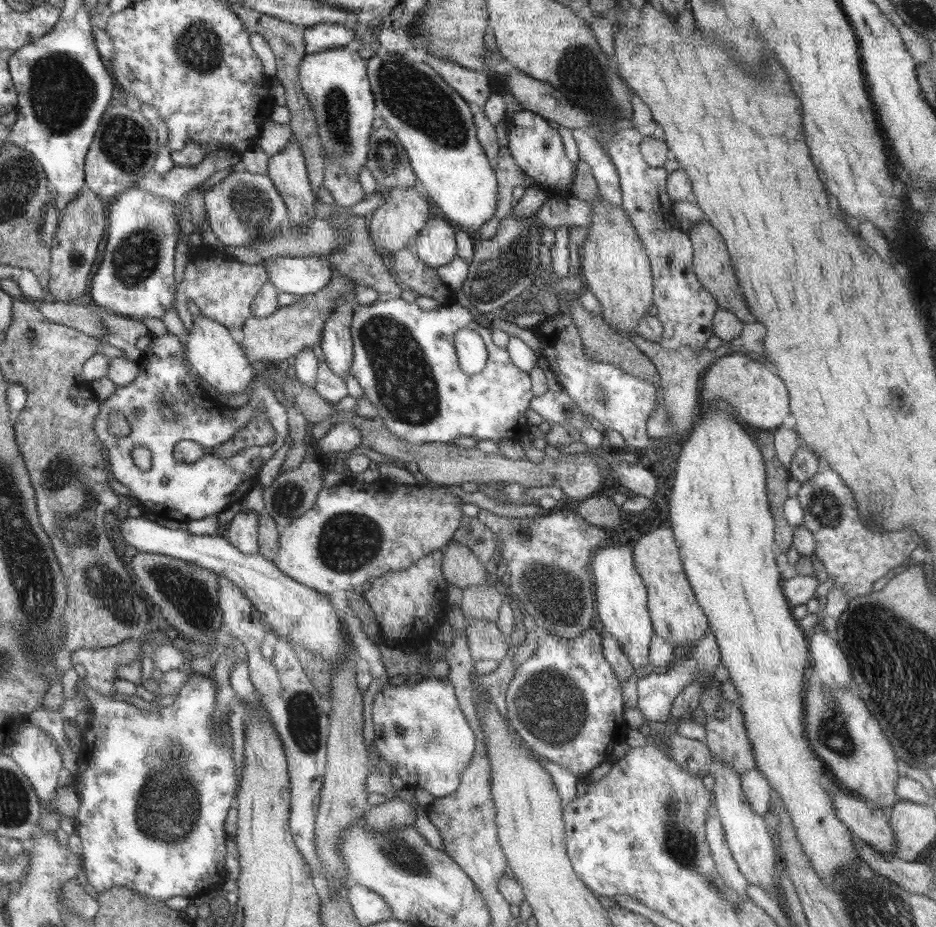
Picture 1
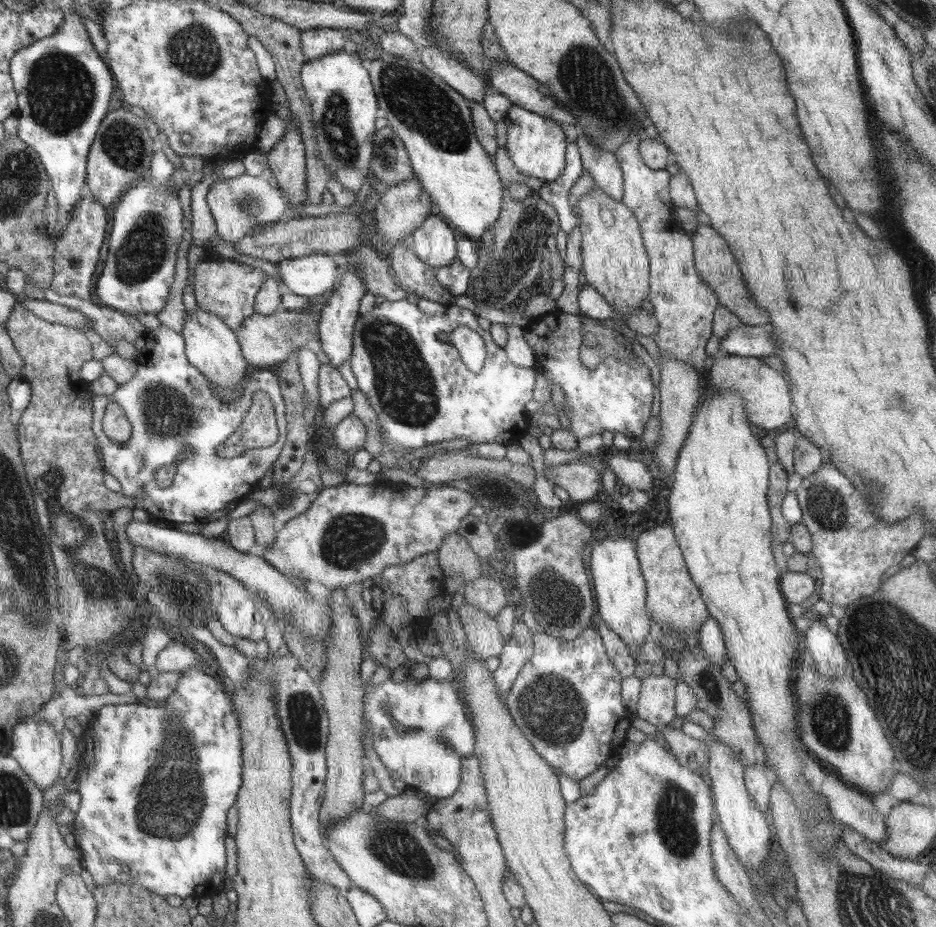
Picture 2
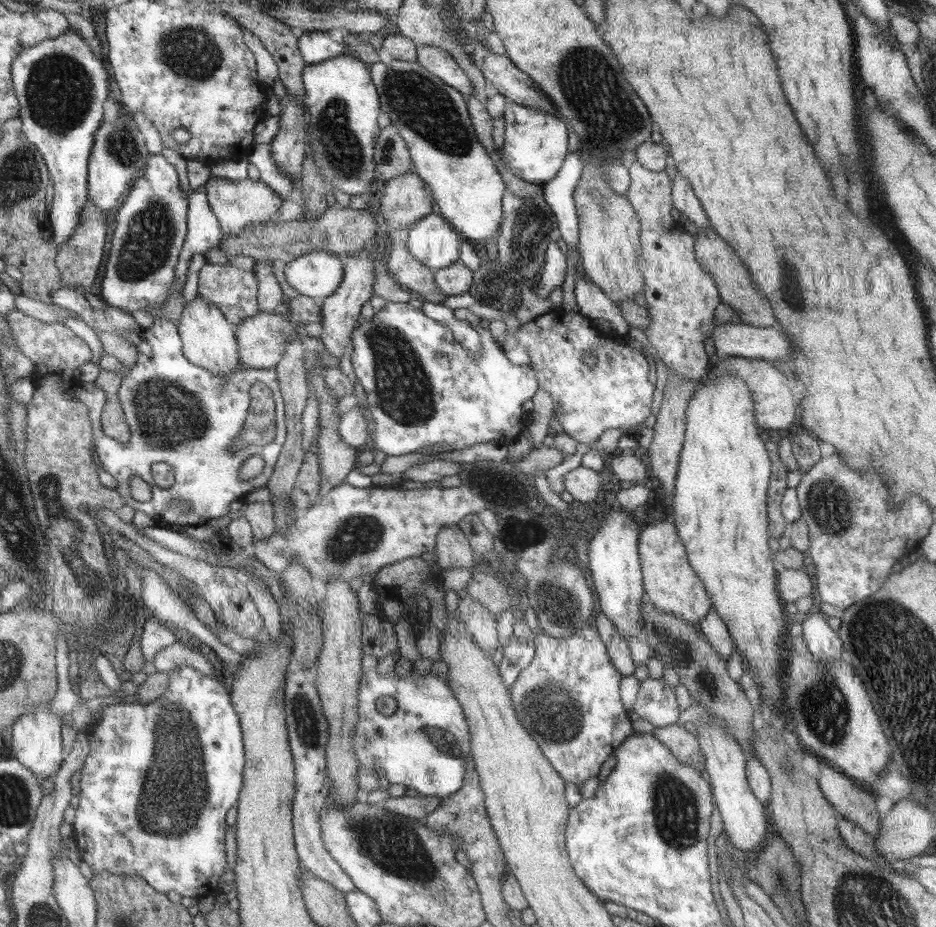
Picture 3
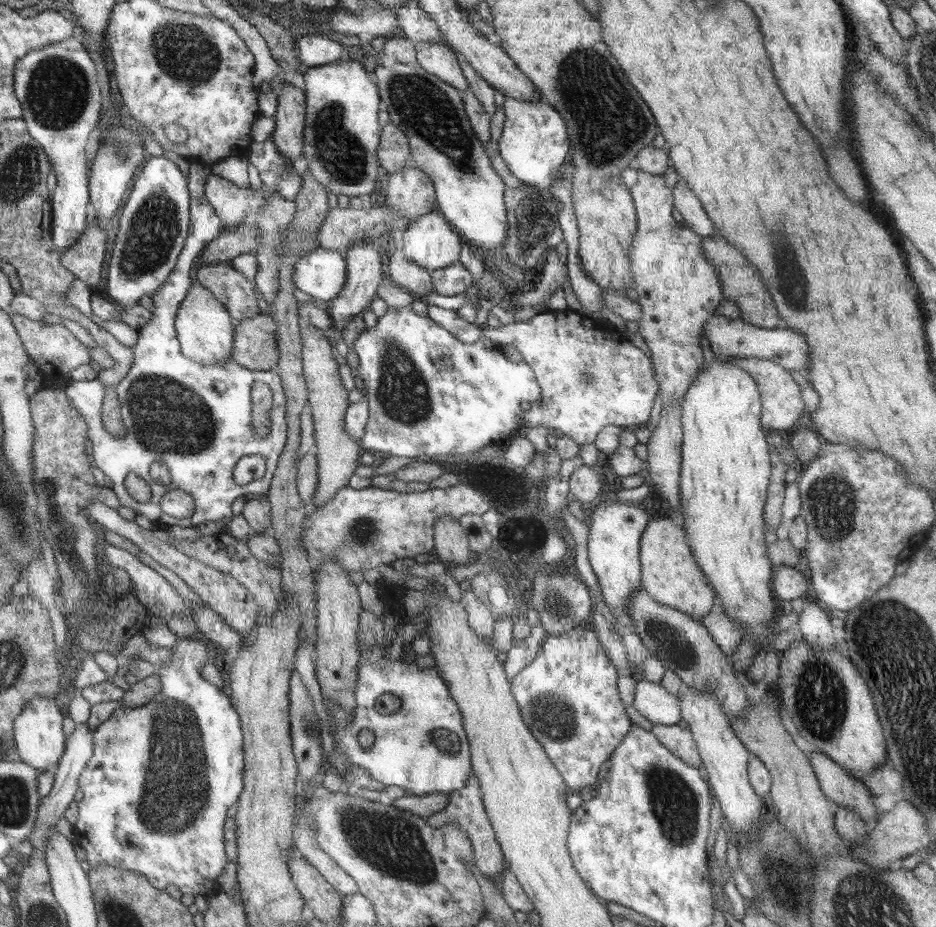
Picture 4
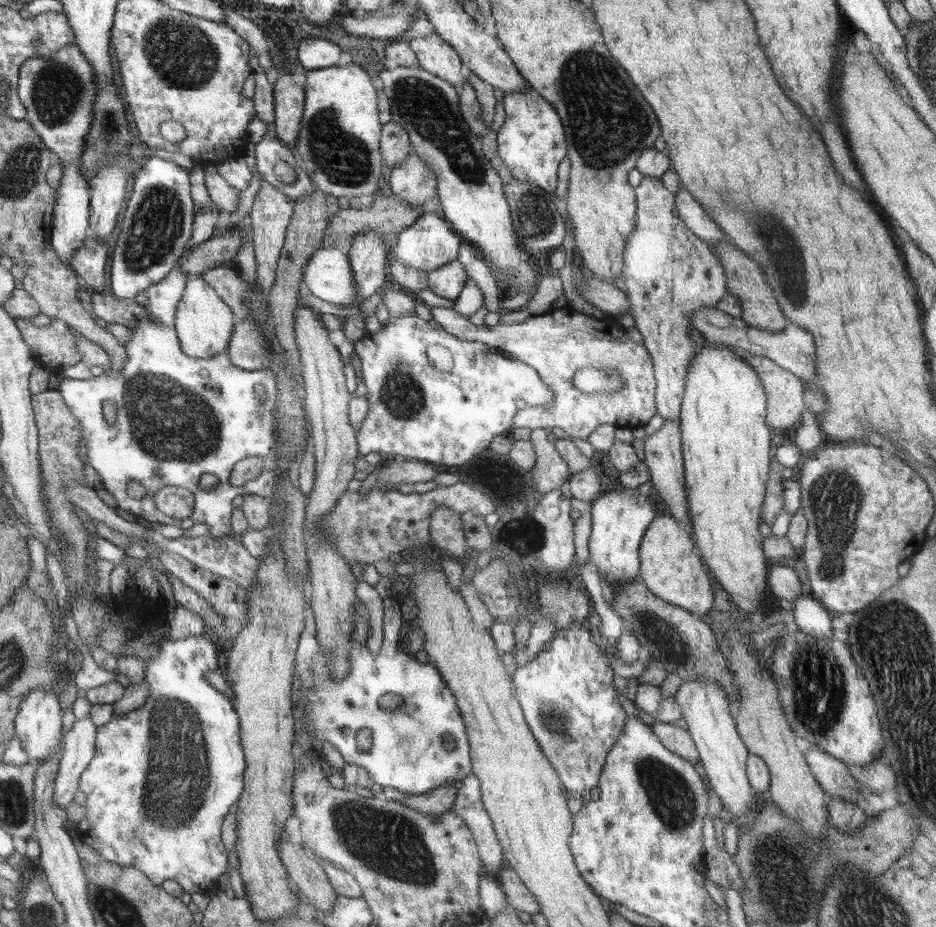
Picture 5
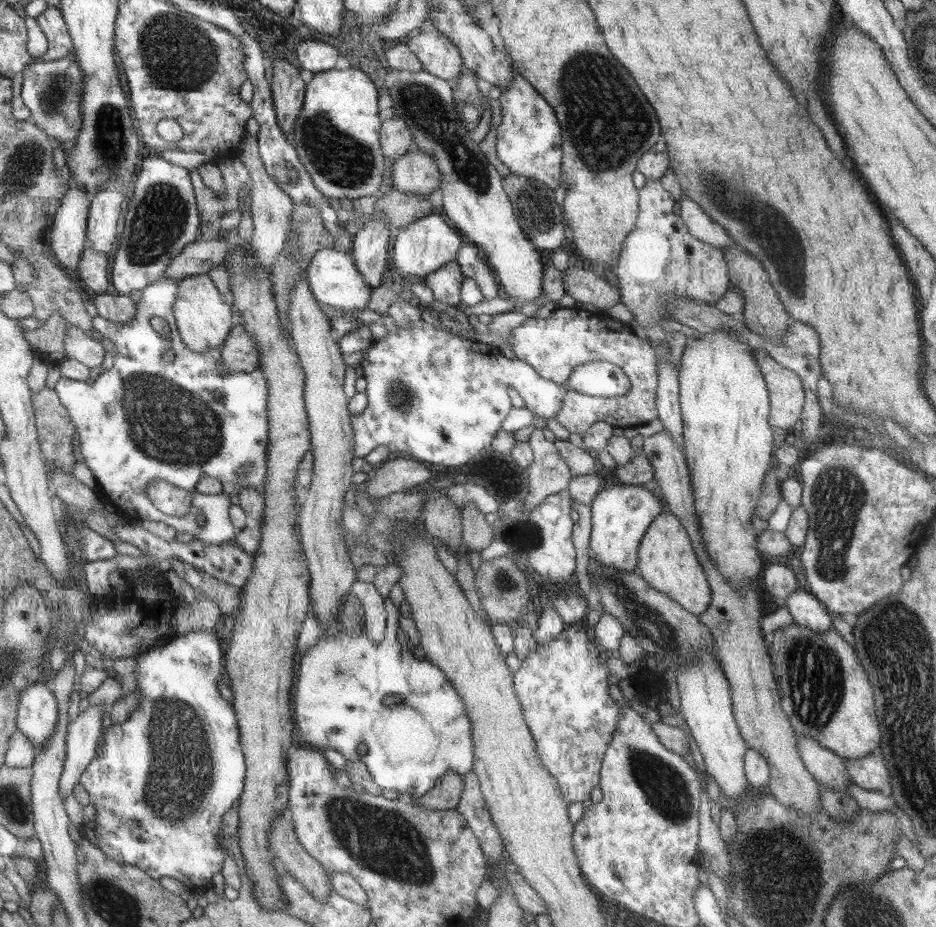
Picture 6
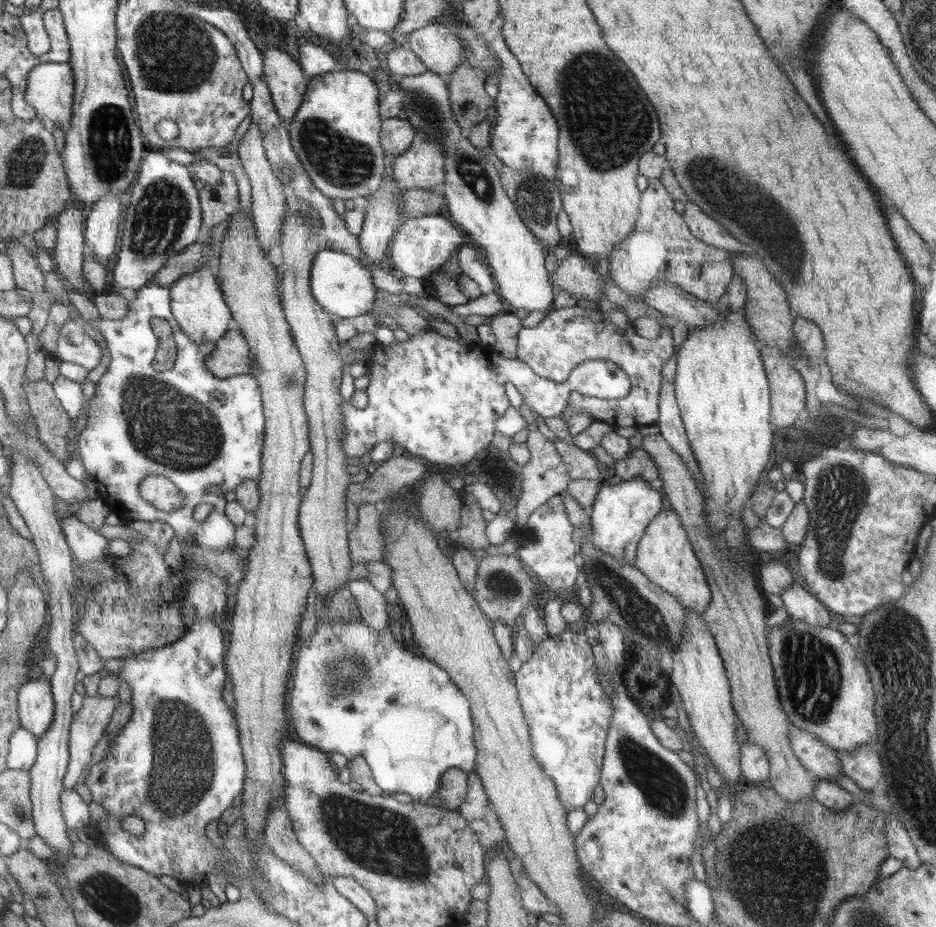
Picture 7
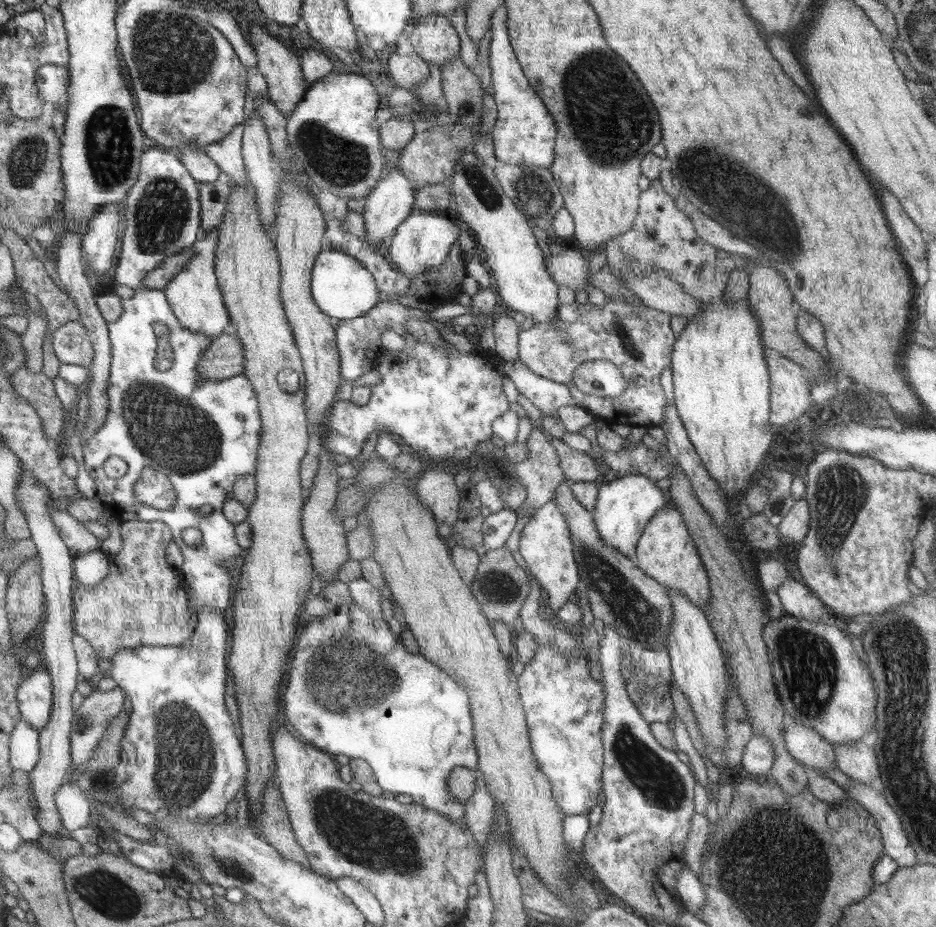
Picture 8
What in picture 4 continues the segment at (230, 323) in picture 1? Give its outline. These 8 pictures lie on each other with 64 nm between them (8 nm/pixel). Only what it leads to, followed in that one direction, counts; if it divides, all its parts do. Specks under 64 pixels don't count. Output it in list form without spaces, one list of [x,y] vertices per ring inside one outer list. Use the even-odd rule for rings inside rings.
[[[229,262],[200,267],[196,277],[237,322],[260,313],[254,284]]]

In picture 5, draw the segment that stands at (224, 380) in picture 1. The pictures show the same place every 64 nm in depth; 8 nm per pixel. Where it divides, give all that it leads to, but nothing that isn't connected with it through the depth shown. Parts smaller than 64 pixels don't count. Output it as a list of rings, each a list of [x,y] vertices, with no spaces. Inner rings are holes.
[[[188,277],[183,299],[180,300],[175,315],[175,328],[183,351],[192,358],[210,358],[226,352],[233,334],[232,313],[230,305],[222,302],[216,290],[203,277]]]

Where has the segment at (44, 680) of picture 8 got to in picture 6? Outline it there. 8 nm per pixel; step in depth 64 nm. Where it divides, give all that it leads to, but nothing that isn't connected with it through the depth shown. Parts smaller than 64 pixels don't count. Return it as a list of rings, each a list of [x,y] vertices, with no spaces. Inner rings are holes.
[[[46,683],[33,684],[22,691],[18,708],[18,729],[38,751],[57,729],[60,704],[55,693]]]

